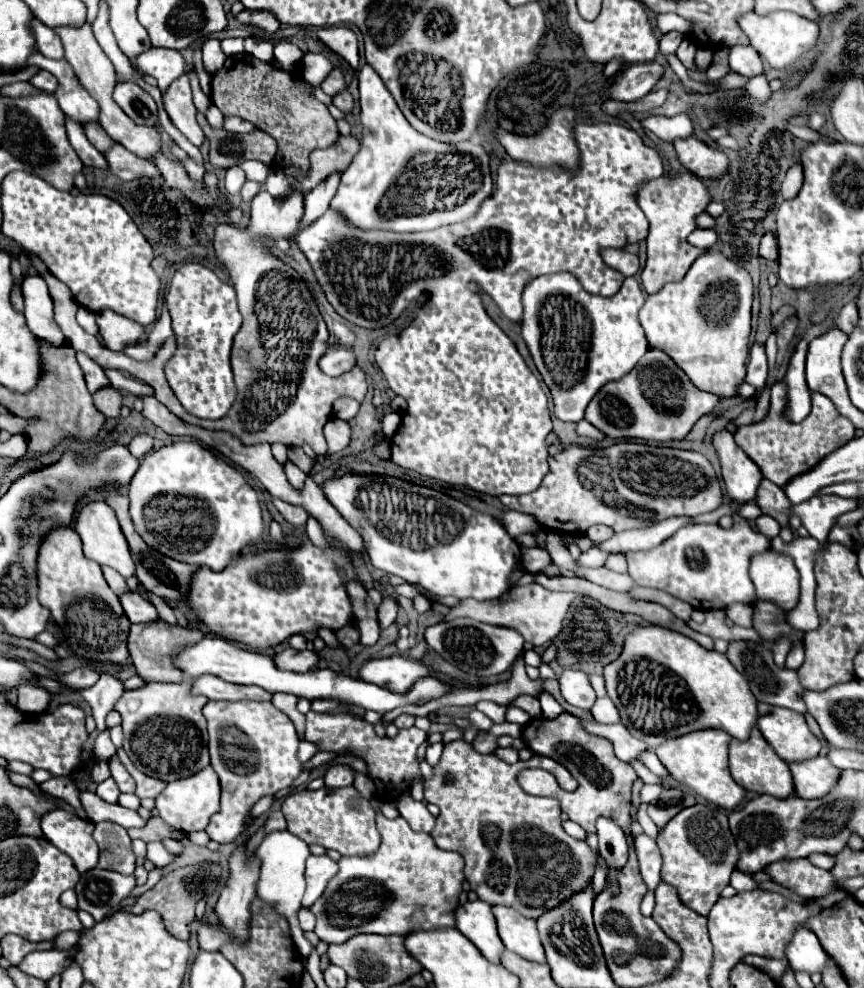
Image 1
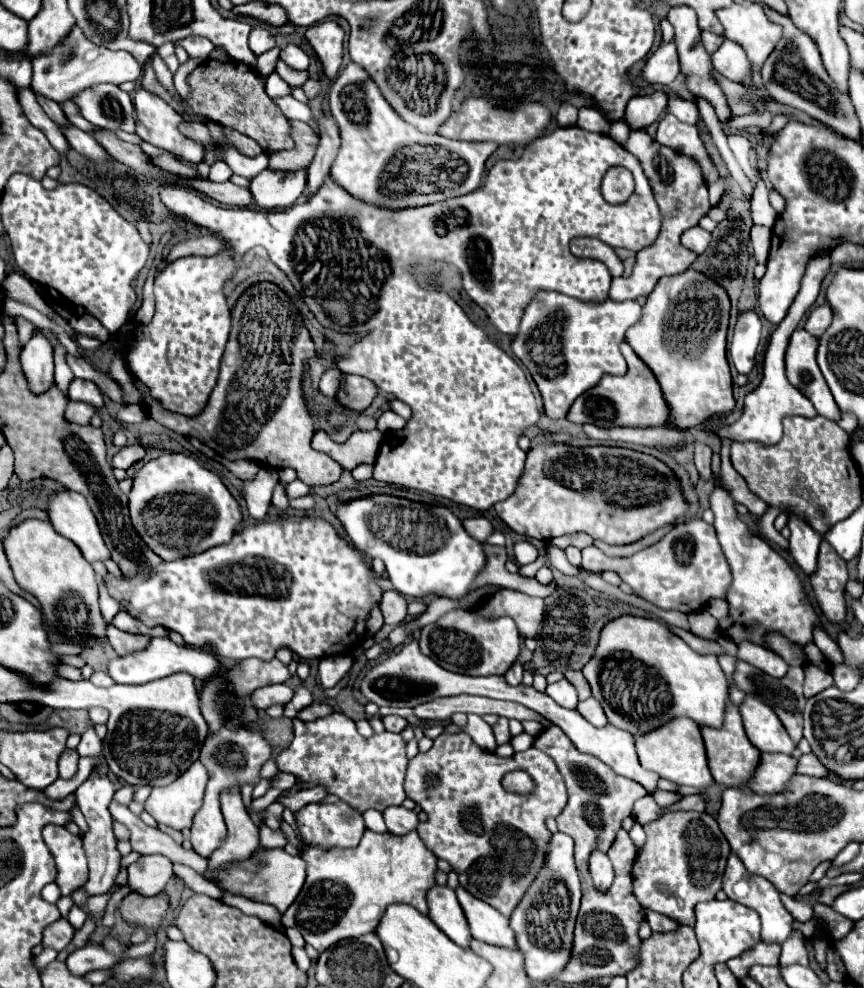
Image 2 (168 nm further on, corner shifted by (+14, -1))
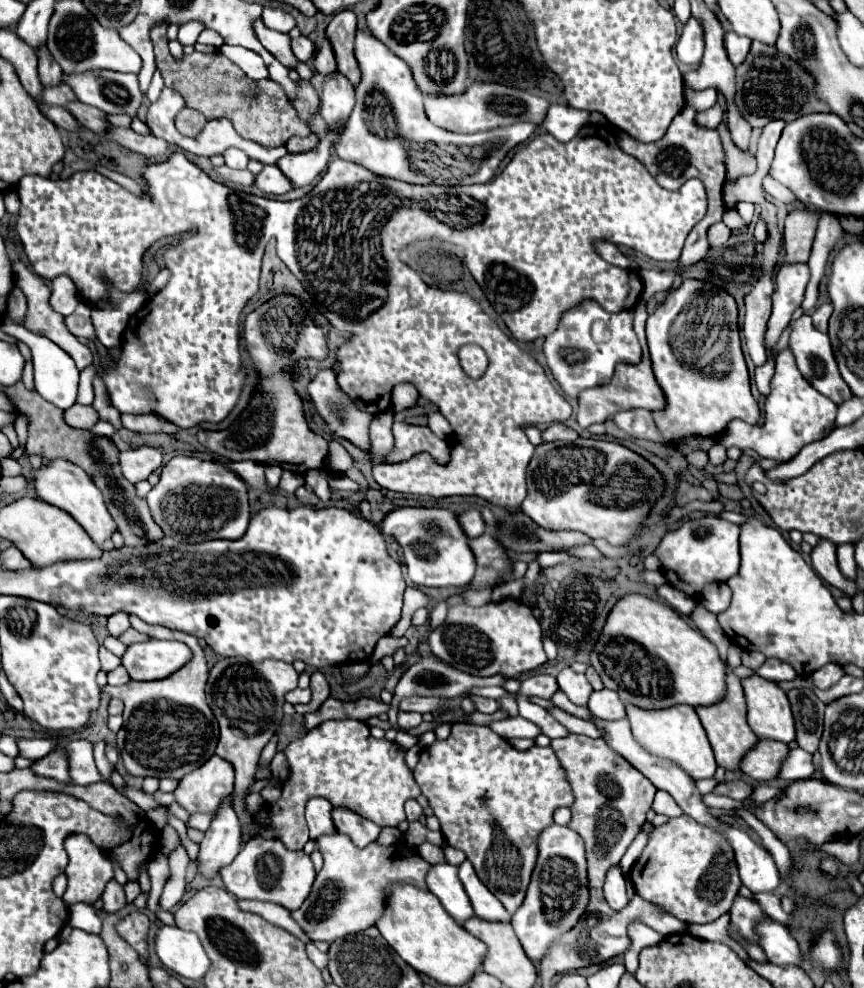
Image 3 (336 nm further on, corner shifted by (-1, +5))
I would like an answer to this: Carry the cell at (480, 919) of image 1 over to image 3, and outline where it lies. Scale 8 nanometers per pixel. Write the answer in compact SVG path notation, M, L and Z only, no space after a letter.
M433 864L427 874L427 888L433 892L443 908L453 916L457 924L463 926L465 920L473 918L473 906L463 890L463 884L457 876L457 866L453 864Z

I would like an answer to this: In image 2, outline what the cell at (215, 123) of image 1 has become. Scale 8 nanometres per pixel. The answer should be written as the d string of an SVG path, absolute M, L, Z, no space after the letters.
M189 58L184 64L182 64L177 72L174 74L173 80L177 92L185 98L190 93L190 87L186 82L186 78L192 70L194 70L203 60L196 58Z

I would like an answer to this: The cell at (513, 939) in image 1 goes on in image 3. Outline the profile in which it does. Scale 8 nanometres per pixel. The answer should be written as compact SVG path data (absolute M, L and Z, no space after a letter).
M469 860L459 866L459 878L465 886L465 892L473 904L475 916L487 922L511 922L511 914L507 914L505 906L487 890L487 886L477 878Z

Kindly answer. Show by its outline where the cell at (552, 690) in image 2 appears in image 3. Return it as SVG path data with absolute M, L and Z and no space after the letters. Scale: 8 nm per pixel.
M563 668L557 676L557 684L559 688L567 694L567 698L573 702L573 704L579 704L579 706L587 706L587 700L593 692L591 684L587 682L585 674L575 674L571 668Z

